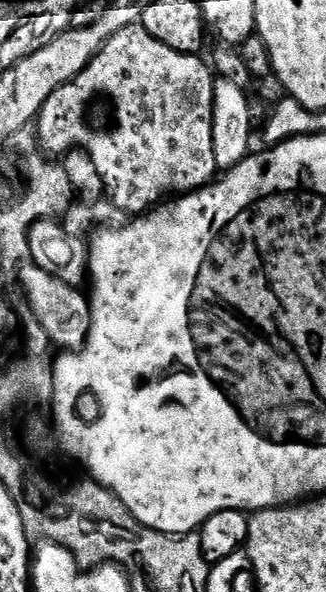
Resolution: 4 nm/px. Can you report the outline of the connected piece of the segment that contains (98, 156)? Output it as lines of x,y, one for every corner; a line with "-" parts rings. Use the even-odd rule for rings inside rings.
137,23
118,31
104,46
98,51
98,55
89,63
83,71
72,81
66,82
40,109
35,120
38,125
38,135
40,136
40,148
48,155
63,155
70,149
85,149
94,159
94,164
98,167
98,175
102,175
107,196
116,200
116,205
120,209
125,209
131,215
144,215
148,210
161,204
165,199
173,195
183,195
192,193
195,189
201,189
209,184
217,176
216,160
214,159
214,87
217,78
210,68
209,62
203,56
194,53
179,53
174,51
174,47
166,47
166,43
160,43
146,31
144,26

